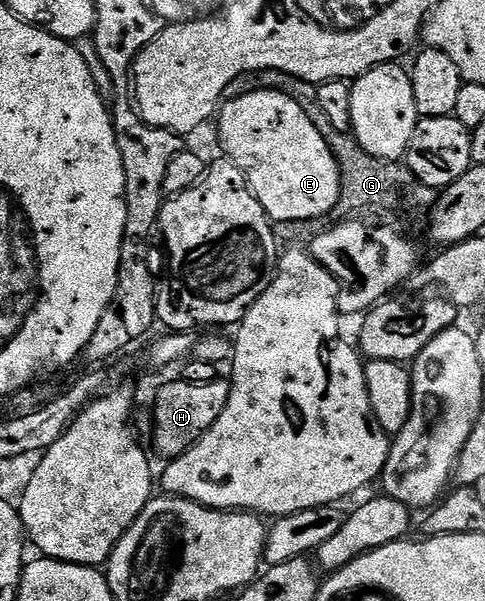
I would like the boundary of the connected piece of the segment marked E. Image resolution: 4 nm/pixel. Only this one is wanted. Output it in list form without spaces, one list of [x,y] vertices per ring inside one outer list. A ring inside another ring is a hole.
[[[275,90],[242,92],[239,98],[228,102],[221,107],[216,118],[223,152],[225,157],[236,164],[236,168],[240,168],[240,172],[244,172],[246,185],[270,217],[271,223],[310,222],[313,218],[324,217],[325,214],[333,215],[334,206],[342,191],[340,172],[324,136],[320,136],[316,124],[312,124],[312,120],[304,116],[304,108],[300,108],[296,100]]]

